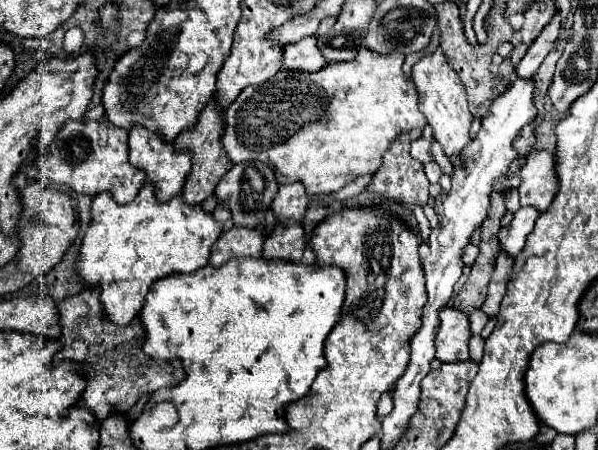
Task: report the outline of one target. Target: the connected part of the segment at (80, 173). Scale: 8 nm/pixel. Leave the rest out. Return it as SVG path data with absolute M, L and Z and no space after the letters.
M93 119L67 121L57 131L55 139L45 149L35 153L35 163L39 165L43 177L59 185L67 185L75 193L89 197L95 197L99 193L109 193L115 203L125 205L135 199L137 191L145 181L145 173L137 171L127 161L129 157L127 135L129 133L125 129L113 127L107 119L101 119L99 123Z

